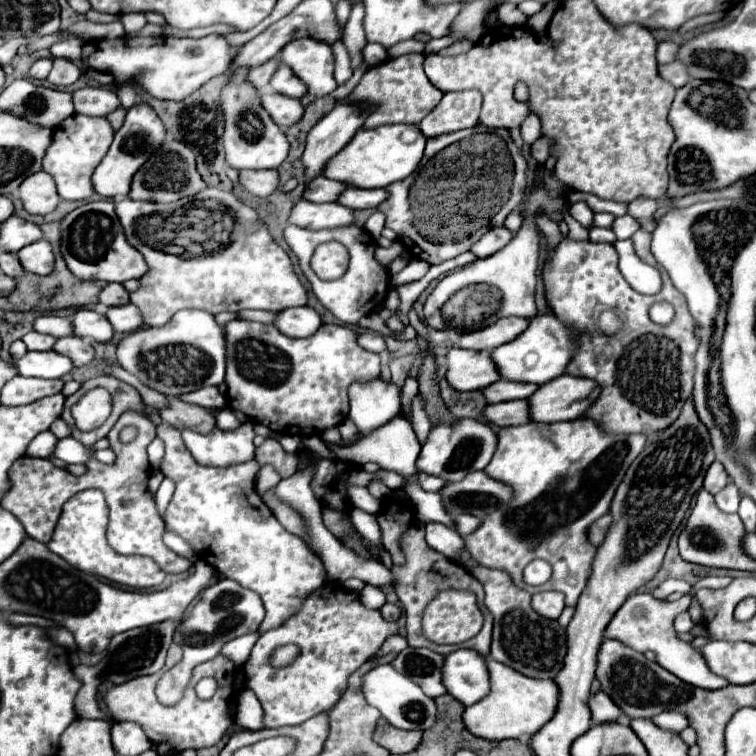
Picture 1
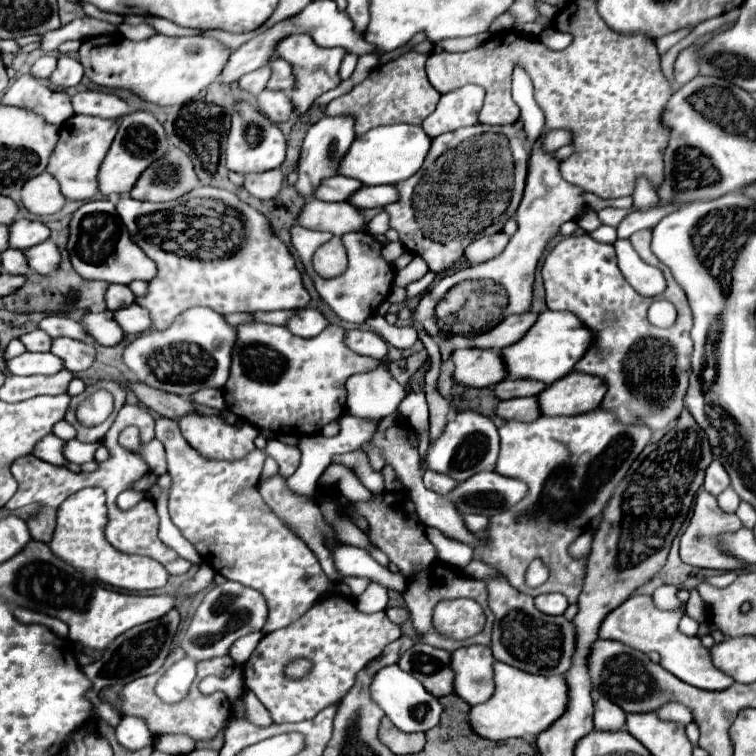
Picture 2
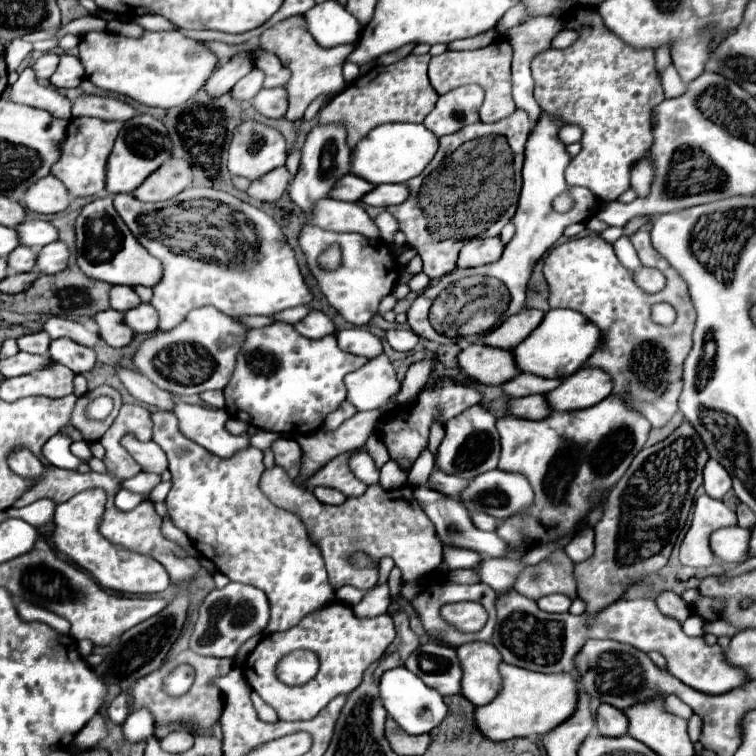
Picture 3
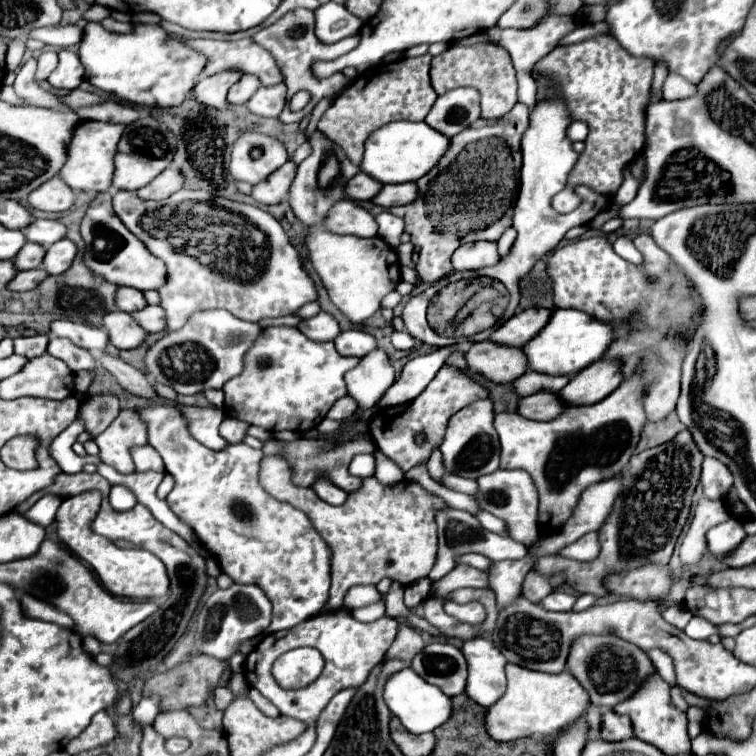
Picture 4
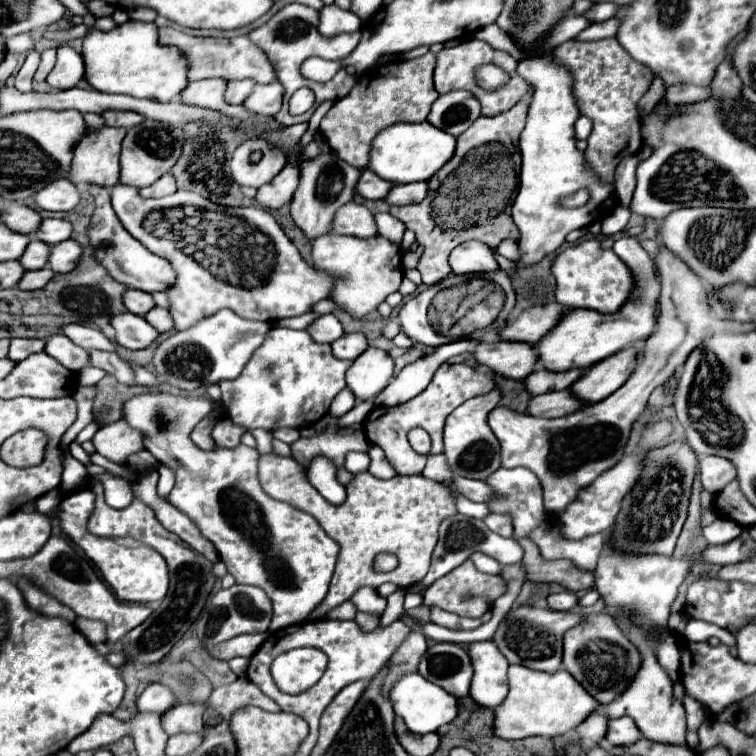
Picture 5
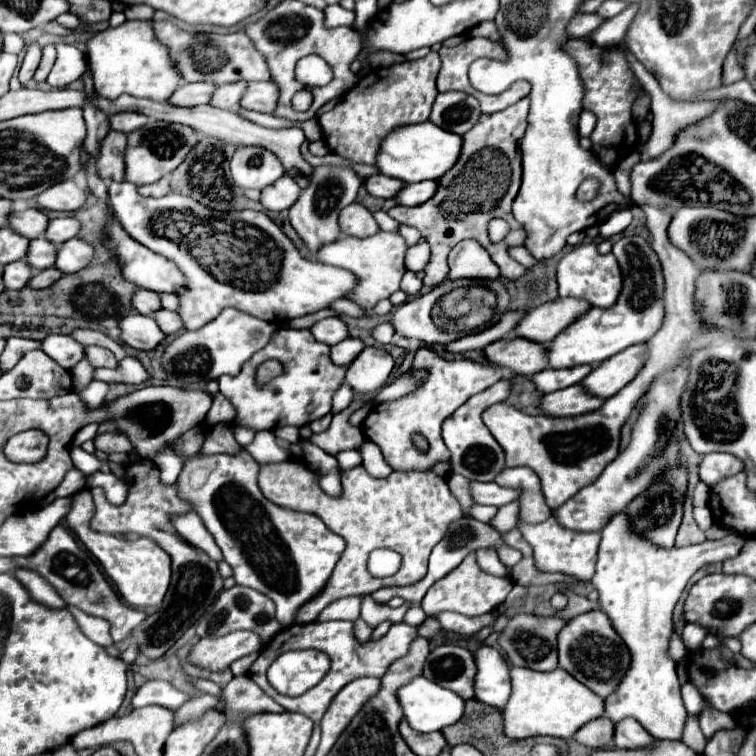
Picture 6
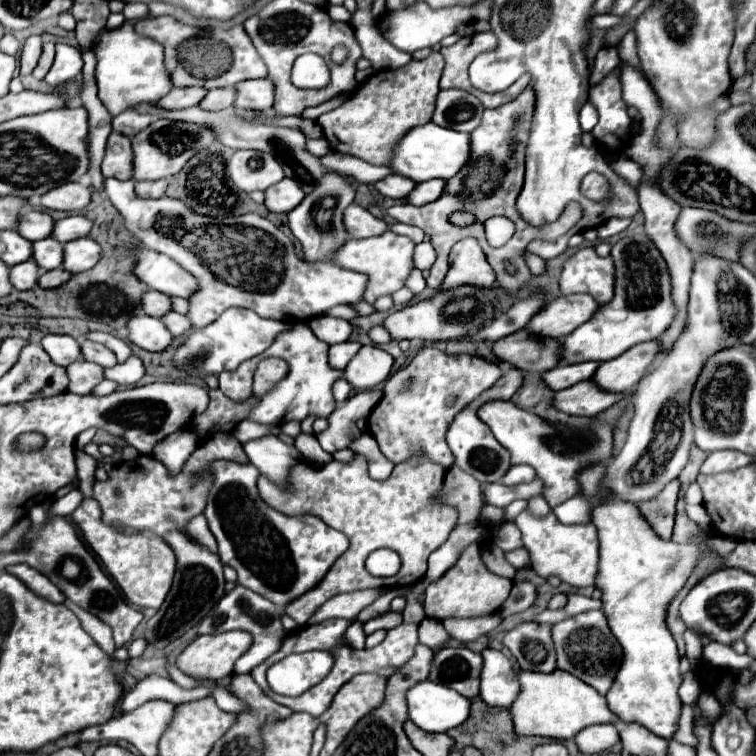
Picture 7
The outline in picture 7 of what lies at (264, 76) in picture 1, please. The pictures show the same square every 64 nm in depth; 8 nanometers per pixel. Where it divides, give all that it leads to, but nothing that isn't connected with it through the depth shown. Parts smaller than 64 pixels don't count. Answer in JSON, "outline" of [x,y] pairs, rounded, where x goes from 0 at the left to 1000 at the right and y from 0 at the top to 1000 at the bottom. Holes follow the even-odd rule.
{"outline":[[[286,116],[272,124],[265,140],[272,146],[296,146],[304,143],[310,132],[312,132],[312,116]]]}

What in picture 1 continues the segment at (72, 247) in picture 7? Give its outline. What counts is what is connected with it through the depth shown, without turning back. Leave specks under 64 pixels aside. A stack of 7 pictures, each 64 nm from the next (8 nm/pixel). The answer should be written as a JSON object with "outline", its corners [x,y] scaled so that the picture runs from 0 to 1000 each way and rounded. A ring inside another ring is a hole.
{"outline":[[[50,317],[45,323],[32,325],[24,333],[24,344],[29,349],[29,354],[34,360],[42,362],[66,362],[66,357],[71,354],[71,336],[69,336],[69,325],[61,317]]]}

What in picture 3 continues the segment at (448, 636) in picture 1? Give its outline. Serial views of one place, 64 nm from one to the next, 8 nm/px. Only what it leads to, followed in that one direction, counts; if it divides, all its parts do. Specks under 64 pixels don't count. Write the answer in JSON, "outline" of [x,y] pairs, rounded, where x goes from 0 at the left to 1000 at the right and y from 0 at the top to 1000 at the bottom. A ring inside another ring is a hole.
{"outline":[[[627,795],[587,799],[582,804],[582,815],[606,836],[632,836],[646,820],[643,807],[635,802],[635,798]]]}

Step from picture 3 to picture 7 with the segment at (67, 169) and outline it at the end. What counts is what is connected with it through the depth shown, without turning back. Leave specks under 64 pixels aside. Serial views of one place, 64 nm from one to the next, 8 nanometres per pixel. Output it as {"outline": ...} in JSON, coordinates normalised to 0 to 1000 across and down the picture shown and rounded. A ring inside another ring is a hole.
{"outline":[[[148,175],[140,190],[140,206],[135,212],[135,230],[138,235],[153,238],[172,238],[175,230],[175,198],[172,183],[164,177]]]}

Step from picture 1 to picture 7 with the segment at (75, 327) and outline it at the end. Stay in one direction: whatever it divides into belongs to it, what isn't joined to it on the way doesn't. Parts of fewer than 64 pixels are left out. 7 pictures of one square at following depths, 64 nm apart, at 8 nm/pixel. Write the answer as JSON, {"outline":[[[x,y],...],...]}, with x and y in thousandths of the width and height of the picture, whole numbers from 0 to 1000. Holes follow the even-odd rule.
{"outline":[[[188,415],[169,423],[169,450],[188,463],[212,466],[228,452],[228,442],[214,431],[212,421]]]}

